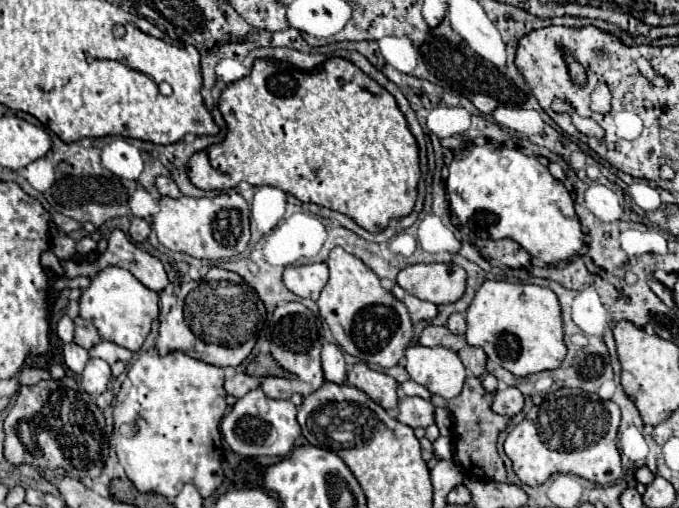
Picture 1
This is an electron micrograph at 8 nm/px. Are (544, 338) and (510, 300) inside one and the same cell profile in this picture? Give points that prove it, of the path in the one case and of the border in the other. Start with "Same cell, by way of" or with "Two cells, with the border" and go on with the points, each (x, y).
Same cell, by way of (523, 324)

